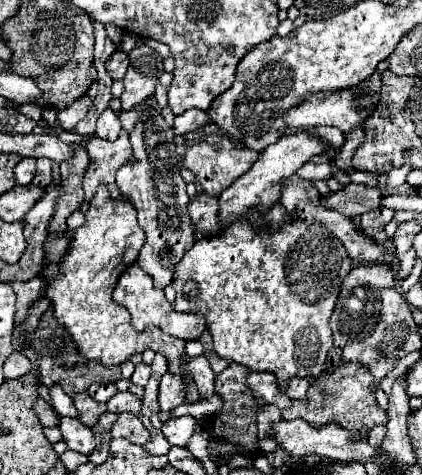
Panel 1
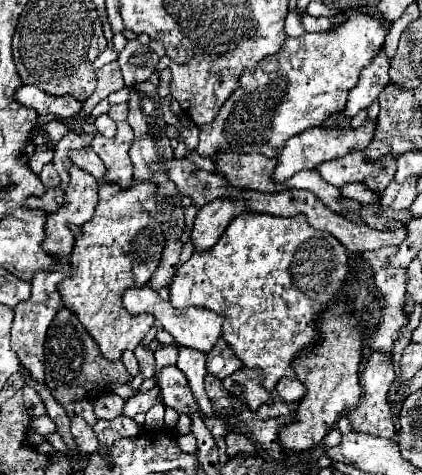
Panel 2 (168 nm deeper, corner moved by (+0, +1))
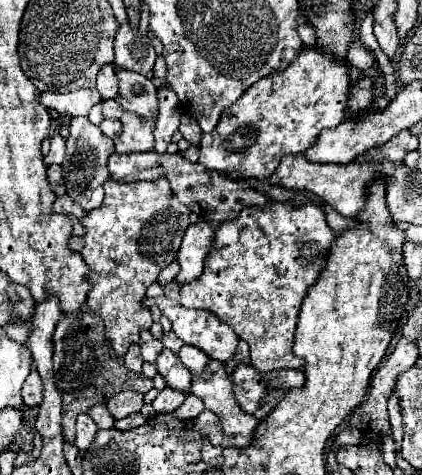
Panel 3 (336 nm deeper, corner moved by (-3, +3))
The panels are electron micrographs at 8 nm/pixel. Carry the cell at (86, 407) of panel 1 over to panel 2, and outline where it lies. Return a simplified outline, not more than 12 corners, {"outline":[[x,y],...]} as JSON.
{"outline":[[114,393],[94,399],[98,419],[122,415],[124,399]]}

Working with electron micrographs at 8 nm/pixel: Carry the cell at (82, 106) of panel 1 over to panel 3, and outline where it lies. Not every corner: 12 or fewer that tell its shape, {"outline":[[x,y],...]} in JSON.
{"outline":[[113,65],[97,73],[97,91],[105,99],[117,97]]}

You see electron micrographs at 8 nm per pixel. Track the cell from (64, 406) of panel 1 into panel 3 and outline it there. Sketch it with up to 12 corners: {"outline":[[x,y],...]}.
{"outline":[[105,405],[89,411],[99,429],[109,429],[115,423]]}

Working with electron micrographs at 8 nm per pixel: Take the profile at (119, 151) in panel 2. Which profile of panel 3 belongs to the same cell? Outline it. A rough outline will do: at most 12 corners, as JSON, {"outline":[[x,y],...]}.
{"outline":[[123,113],[117,153],[153,151],[155,119]]}

